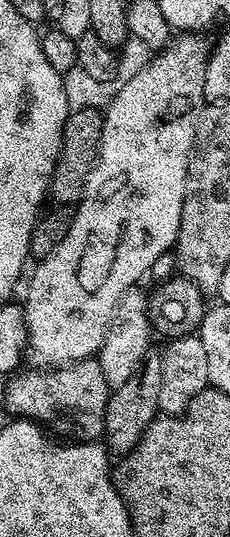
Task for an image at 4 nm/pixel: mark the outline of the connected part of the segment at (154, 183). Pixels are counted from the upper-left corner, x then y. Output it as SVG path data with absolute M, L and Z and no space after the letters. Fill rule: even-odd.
M182 33L171 38L104 107L98 160L94 162L82 200L76 205L72 229L68 229L68 237L56 245L49 257L41 260L34 272L29 272L24 310L28 359L35 368L64 367L97 356L120 297L124 297L129 287L141 284L146 270L177 244L196 125L207 102L204 77L212 43L206 37L202 33Z

